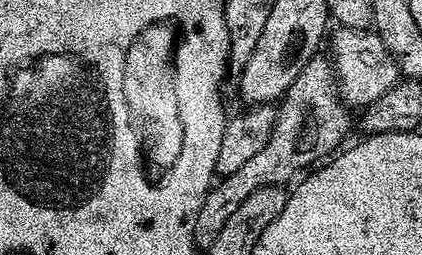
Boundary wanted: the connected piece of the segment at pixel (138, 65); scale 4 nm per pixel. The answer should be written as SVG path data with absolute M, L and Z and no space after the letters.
M155 24L152 28L145 29L132 42L125 62L125 98L132 113L140 121L144 120L141 128L145 133L145 152L149 157L150 167L152 164L160 170L173 167L181 154L183 145L183 123L177 102L173 59L173 53L177 48L177 36L169 29L167 24Z

